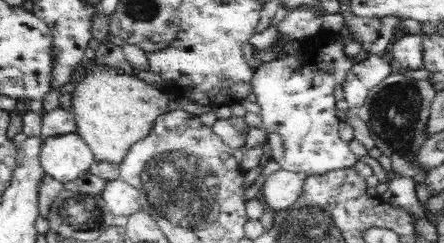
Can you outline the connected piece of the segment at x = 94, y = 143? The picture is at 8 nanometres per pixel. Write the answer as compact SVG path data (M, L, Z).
M93 64L85 71L85 78L75 84L75 91L71 94L71 112L77 123L76 134L89 146L97 162L120 164L131 146L150 134L160 114L182 109L199 116L212 111L211 106L201 106L185 96L170 100L166 90L157 90L135 76L117 74L109 66Z

